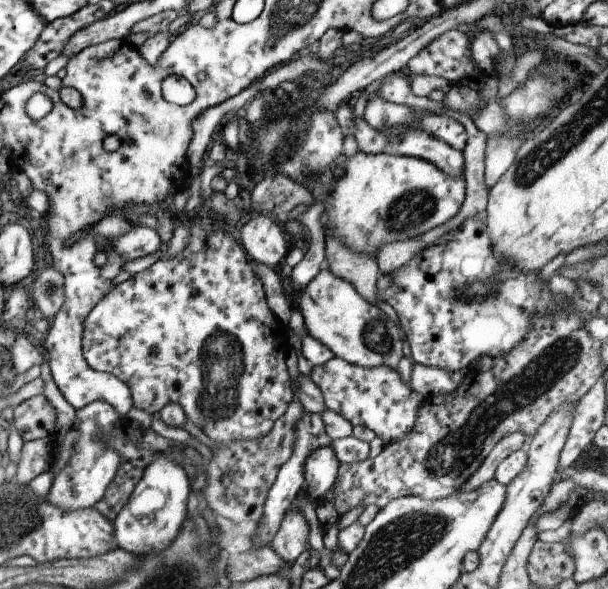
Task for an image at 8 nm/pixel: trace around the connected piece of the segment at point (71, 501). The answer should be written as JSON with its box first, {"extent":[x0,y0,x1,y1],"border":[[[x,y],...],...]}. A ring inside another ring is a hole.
{"extent":[48,400,122,512],"border":[[[103,400],[94,401],[76,411],[74,428],[80,432],[80,438],[74,445],[74,454],[68,460],[68,464],[60,470],[60,474],[53,480],[48,502],[64,512],[72,510],[84,510],[94,507],[94,504],[101,500],[110,486],[116,472],[120,468],[120,454],[108,444],[108,438],[112,436],[112,430],[116,428],[118,420],[122,419],[121,414],[116,412],[114,406]]]}

